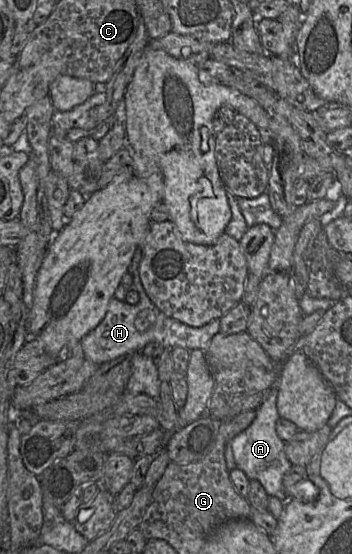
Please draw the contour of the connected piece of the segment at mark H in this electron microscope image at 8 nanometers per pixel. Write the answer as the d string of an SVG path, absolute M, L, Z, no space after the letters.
M142 244L134 251L128 271L133 275L131 289L139 294L139 302L130 305L125 301L112 298L103 320L81 339L81 346L86 360L99 366L125 354L140 353L139 351L150 342L155 342L167 350L182 347L189 351L194 349L206 353L211 339L220 332L220 319L214 319L201 327L191 327L175 319L167 317L150 300L139 276L139 264L142 259Z

